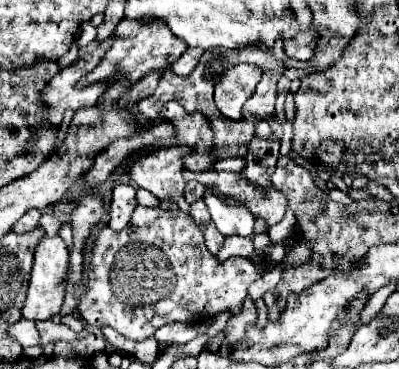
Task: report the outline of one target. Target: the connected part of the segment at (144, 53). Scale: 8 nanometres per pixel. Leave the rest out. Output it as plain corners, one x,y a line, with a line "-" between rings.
123,18
113,34
113,46
111,50
105,54
105,58
101,60
101,64
93,70
93,74
89,74
87,78
81,80
83,86
93,84
93,82
103,82
105,78
111,78
115,74
121,76
125,74
129,78
129,82
137,82
141,80
145,74
153,72
153,70
169,70
187,50
189,46
185,46
185,42
181,42
181,38
177,38
169,26
165,26
165,22
129,22
127,18

